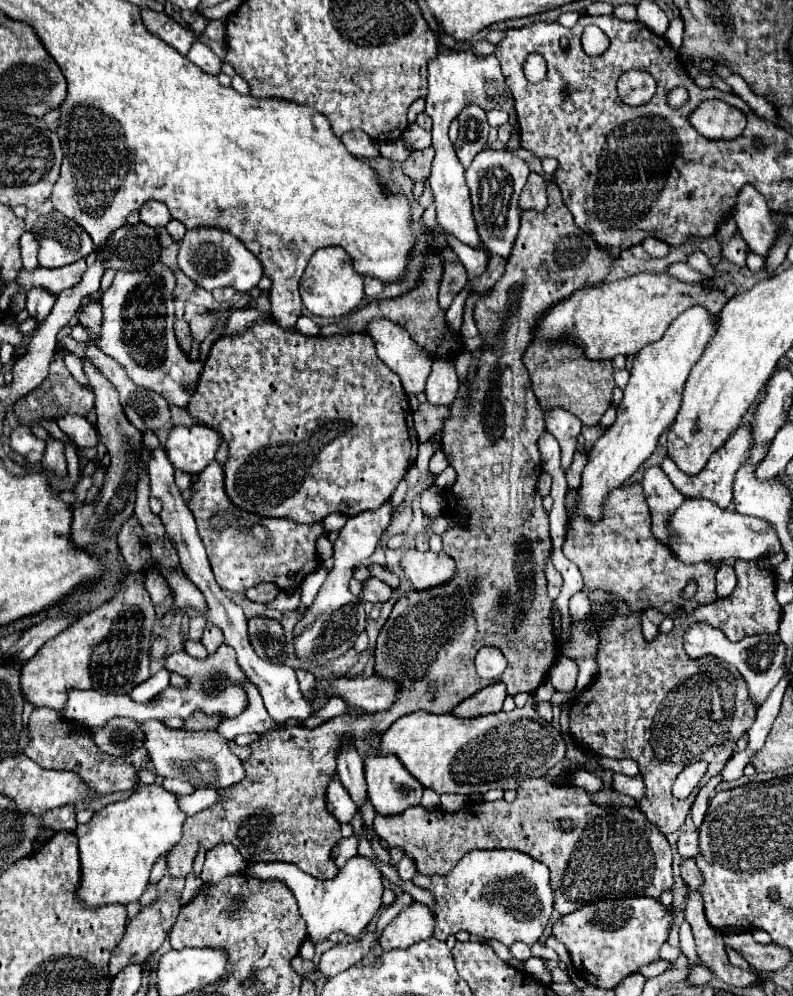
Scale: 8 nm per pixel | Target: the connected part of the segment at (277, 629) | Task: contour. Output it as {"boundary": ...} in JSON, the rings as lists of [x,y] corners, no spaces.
{"boundary":[[[251,617],[247,627],[251,647],[263,661],[283,663],[287,659],[287,639],[279,621],[267,617]]]}

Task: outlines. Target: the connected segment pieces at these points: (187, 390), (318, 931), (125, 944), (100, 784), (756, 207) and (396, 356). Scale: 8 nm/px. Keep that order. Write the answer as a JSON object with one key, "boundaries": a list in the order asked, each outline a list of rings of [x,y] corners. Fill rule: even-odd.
{"boundaries":[[[[155,263],[151,269],[145,271],[117,271],[113,285],[101,297],[103,308],[101,337],[93,339],[88,330],[80,324],[73,327],[71,336],[78,342],[97,345],[105,355],[119,361],[119,365],[123,365],[125,373],[131,377],[135,385],[151,389],[163,395],[171,405],[185,409],[195,389],[193,383],[197,383],[201,375],[203,363],[189,361],[177,347],[173,333],[175,323],[173,287],[175,275],[163,263]],[[127,317],[129,319],[149,317],[151,323],[125,323]]],[[[363,855],[351,857],[337,873],[335,879],[315,879],[297,865],[291,863],[255,863],[247,869],[249,875],[259,879],[279,879],[283,881],[295,895],[299,903],[299,913],[303,915],[309,931],[309,941],[321,941],[327,939],[333,931],[345,931],[347,935],[361,935],[363,929],[369,925],[369,921],[377,915],[381,909],[381,897],[383,897],[383,873],[379,865]]],[[[167,889],[163,893],[159,893],[159,897],[147,905],[145,909],[141,909],[129,923],[127,923],[127,929],[125,929],[125,935],[121,937],[119,945],[115,947],[113,955],[111,955],[111,961],[109,961],[109,975],[111,979],[129,963],[143,963],[145,957],[149,953],[155,953],[161,943],[165,941],[167,933],[171,931],[173,923],[175,923],[175,917],[179,915],[181,911],[181,897],[173,891],[173,889]]],[[[35,709],[29,719],[29,735],[31,743],[25,749],[25,755],[33,759],[43,769],[59,769],[59,771],[75,771],[89,783],[97,795],[127,791],[137,785],[135,771],[143,767],[147,761],[145,749],[137,749],[125,757],[111,757],[99,751],[97,745],[89,739],[89,729],[79,729],[67,721],[61,721],[53,709]]],[[[745,185],[743,193],[739,193],[733,219],[737,221],[739,233],[749,245],[749,249],[765,257],[765,253],[771,249],[775,241],[777,229],[771,221],[771,211],[763,195],[753,185]]],[[[373,319],[367,325],[367,333],[371,333],[375,345],[377,345],[377,355],[379,359],[391,367],[391,371],[395,371],[401,377],[403,389],[407,395],[419,395],[425,391],[425,383],[431,371],[431,359],[419,349],[419,345],[411,339],[411,335],[401,327],[391,323],[389,319]]]]}

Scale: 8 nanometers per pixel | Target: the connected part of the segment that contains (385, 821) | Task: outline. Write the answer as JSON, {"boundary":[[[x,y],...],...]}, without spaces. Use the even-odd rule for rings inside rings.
{"boundary":[[[529,779],[525,781],[519,789],[517,789],[517,797],[513,803],[507,803],[505,799],[501,801],[495,801],[495,803],[467,803],[463,809],[455,811],[455,813],[447,813],[447,811],[441,811],[441,809],[435,809],[435,811],[429,811],[425,807],[411,807],[411,809],[405,809],[403,813],[395,815],[395,817],[383,817],[381,813],[375,815],[375,831],[377,835],[389,843],[389,847],[403,847],[405,853],[415,861],[417,865],[417,871],[421,875],[447,875],[455,865],[457,861],[469,853],[471,849],[517,849],[517,851],[523,851],[527,855],[531,855],[533,859],[545,863],[551,871],[551,889],[559,889],[559,897],[555,897],[555,909],[561,913],[561,915],[567,915],[583,905],[591,905],[591,903],[597,903],[597,901],[603,901],[603,899],[625,899],[625,897],[653,897],[653,899],[661,899],[661,895],[665,891],[671,891],[673,887],[673,875],[671,875],[671,847],[665,839],[663,833],[659,833],[659,827],[651,825],[647,821],[647,817],[643,817],[643,811],[639,807],[619,807],[619,809],[611,809],[611,807],[601,807],[601,805],[595,805],[591,801],[591,795],[585,791],[585,789],[577,789],[577,787],[559,787],[555,783],[549,783],[545,779]]]}

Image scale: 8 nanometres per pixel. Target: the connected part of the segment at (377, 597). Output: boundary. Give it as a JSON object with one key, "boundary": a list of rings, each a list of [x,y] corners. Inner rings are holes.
{"boundary":[[[375,577],[367,579],[363,583],[363,591],[361,591],[361,599],[363,601],[371,601],[371,603],[379,603],[379,601],[387,601],[391,597],[391,587]]]}

